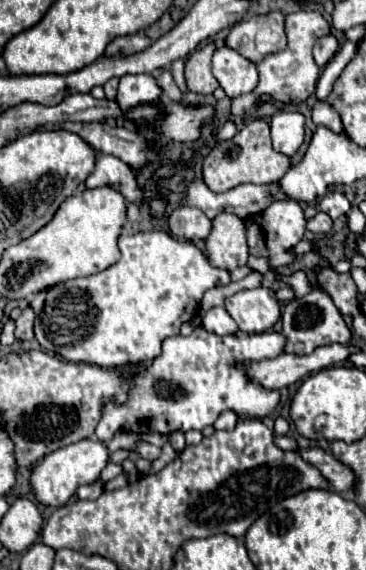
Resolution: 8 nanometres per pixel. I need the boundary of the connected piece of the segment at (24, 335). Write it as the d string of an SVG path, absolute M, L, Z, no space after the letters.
M30 307L22 309L22 315L16 319L16 339L20 341L28 341L34 339L34 311Z

